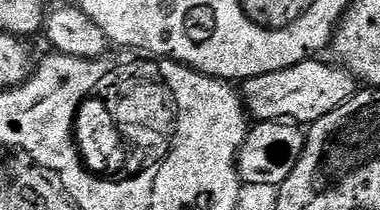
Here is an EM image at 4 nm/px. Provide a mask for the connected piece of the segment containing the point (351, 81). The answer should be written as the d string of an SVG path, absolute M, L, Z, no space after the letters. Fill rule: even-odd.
M310 59L283 71L252 77L239 89L248 116L254 122L312 123L323 119L323 115L331 115L331 111L351 100L359 89L359 82L353 74L342 69L340 64L332 64L324 65L321 59Z

